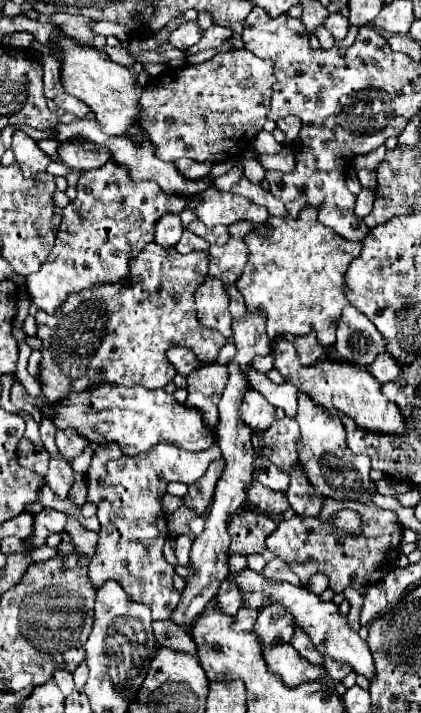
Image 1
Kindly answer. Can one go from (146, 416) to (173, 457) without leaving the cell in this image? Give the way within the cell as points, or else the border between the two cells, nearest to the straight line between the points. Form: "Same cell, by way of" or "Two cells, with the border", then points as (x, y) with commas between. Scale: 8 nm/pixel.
Two cells, with the border (138, 454), (142, 454), (152, 449), (152, 447), (160, 445), (160, 443), (175, 445), (189, 452), (200, 451)

